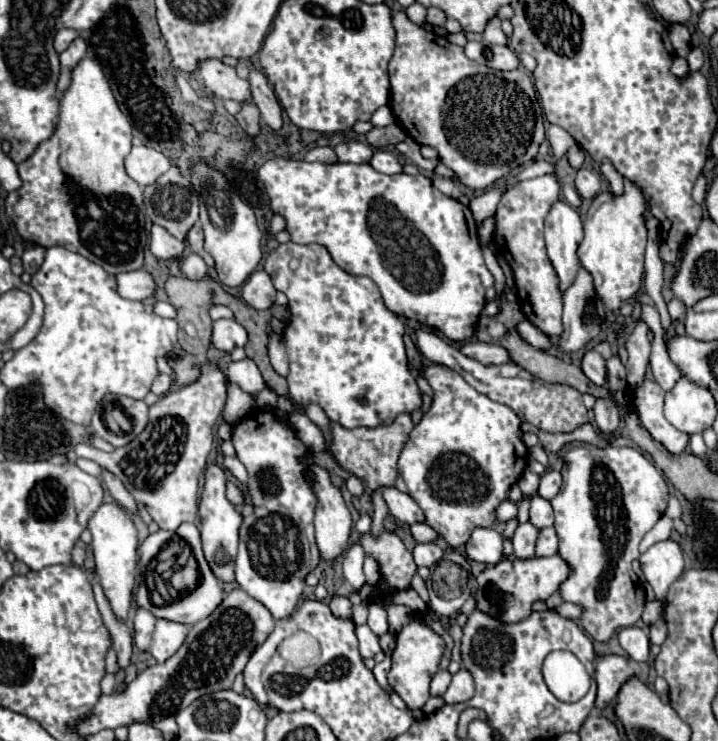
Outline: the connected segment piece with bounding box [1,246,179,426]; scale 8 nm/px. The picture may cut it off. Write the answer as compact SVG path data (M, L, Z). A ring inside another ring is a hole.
M53 246L45 254L45 262L31 276L31 286L41 294L45 304L43 326L31 344L19 348L15 356L1 368L1 380L7 388L19 388L23 384L39 382L43 386L45 404L61 418L89 426L91 416L105 394L121 394L135 400L143 400L151 392L153 380L159 376L157 358L167 356L177 346L177 322L147 314L141 302L131 302L119 296L117 280L105 272L99 264L69 252L61 246Z

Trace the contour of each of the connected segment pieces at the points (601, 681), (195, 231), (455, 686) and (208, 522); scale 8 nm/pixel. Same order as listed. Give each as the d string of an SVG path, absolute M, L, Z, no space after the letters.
M601 654L595 658L595 682L597 682L597 700L595 706L603 710L609 702L613 702L621 690L621 686L633 678L633 668L629 660L619 654Z
M199 222L189 230L189 234L187 234L187 244L191 246L191 250L193 250L195 254L199 254L199 256L207 262L209 268L213 268L213 258L211 258L211 256L205 252L205 248L203 248L203 230L201 230L201 224L199 224Z
M461 668L457 674L453 674L453 680L447 692L443 694L443 700L445 704L457 704L457 702L467 702L473 694L475 694L473 676L469 674L469 670Z
M217 464L209 466L205 472L205 486L201 492L199 502L199 516L201 516L201 540L203 540L203 554L211 568L211 572L221 582L235 580L235 556L237 556L237 540L239 540L239 524L243 522L241 514L233 508L233 504L225 498L225 470Z

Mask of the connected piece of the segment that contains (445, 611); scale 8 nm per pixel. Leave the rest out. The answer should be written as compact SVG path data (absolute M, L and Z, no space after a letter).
M433 590L429 592L429 608L433 614L437 616L451 616L455 612L461 610L461 606L465 604L465 600L469 598L469 590L465 590L459 598L453 598L453 600L445 600L441 596L437 596Z

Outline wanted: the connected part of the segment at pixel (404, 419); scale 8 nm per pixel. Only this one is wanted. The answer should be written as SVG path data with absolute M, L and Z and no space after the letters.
M399 414L391 424L381 424L375 428L343 428L337 422L331 422L331 446L329 452L335 456L335 460L349 470L351 474L355 474L370 492L373 502L373 518L371 525L371 536L379 536L383 532L383 520L389 514L387 505L382 498L379 488L381 486L395 486L395 478L397 478L397 458L399 452L403 450L403 444L407 442L407 436L413 428L411 422L411 414Z

